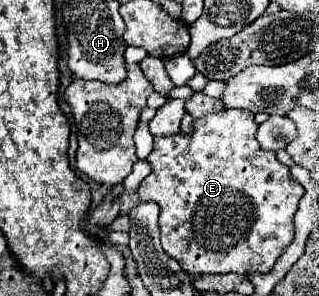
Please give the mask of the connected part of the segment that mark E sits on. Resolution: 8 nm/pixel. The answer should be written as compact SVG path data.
M223 110L223 112L217 112L217 114L207 114L207 116L199 118L199 120L193 120L193 132L191 134L177 132L177 134L171 134L171 136L157 136L155 138L155 148L147 156L147 162L151 166L151 174L141 182L137 194L139 194L141 202L155 202L161 208L161 212L159 212L161 246L163 246L163 250L171 258L179 260L181 268L187 274L229 274L229 272L245 274L245 276L253 274L253 272L265 274L265 272L269 272L273 268L275 260L283 254L283 250L293 240L293 232L295 232L293 214L297 212L299 200L303 196L303 186L289 174L289 168L277 160L275 152L267 152L267 150L263 150L257 144L255 132L257 132L257 124L255 124L251 112L245 112L245 110Z

